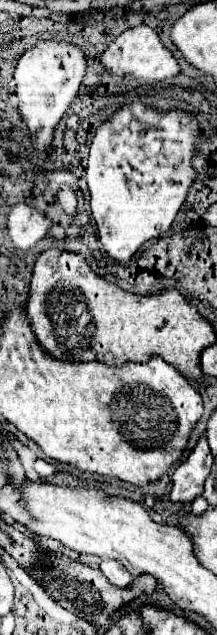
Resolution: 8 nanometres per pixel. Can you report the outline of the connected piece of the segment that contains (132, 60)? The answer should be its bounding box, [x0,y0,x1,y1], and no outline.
[101,24,181,82]

